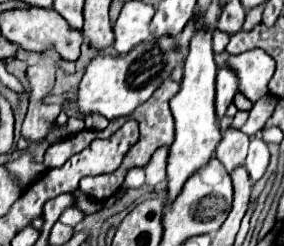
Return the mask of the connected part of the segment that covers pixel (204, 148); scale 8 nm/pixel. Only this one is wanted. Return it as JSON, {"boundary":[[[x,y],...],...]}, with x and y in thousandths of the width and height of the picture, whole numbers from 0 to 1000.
{"boundary":[[[697,98],[697,130],[669,171],[669,211],[655,228],[655,260],[648,260],[648,317],[641,317],[641,350],[634,374],[599,407],[599,447],[613,463],[613,496],[620,496],[620,561],[599,593],[599,626],[592,626],[592,675],[585,675],[585,707],[592,707],[592,805],[585,821],[606,829],[620,813],[620,797],[641,780],[641,756],[655,748],[655,732],[704,691],[711,675],[725,675],[768,593],[768,577],[782,569],[782,537],[775,537],[775,496],[761,480],[761,252],[754,252],[754,211],[746,211],[746,130],[711,122],[711,98]]]}

